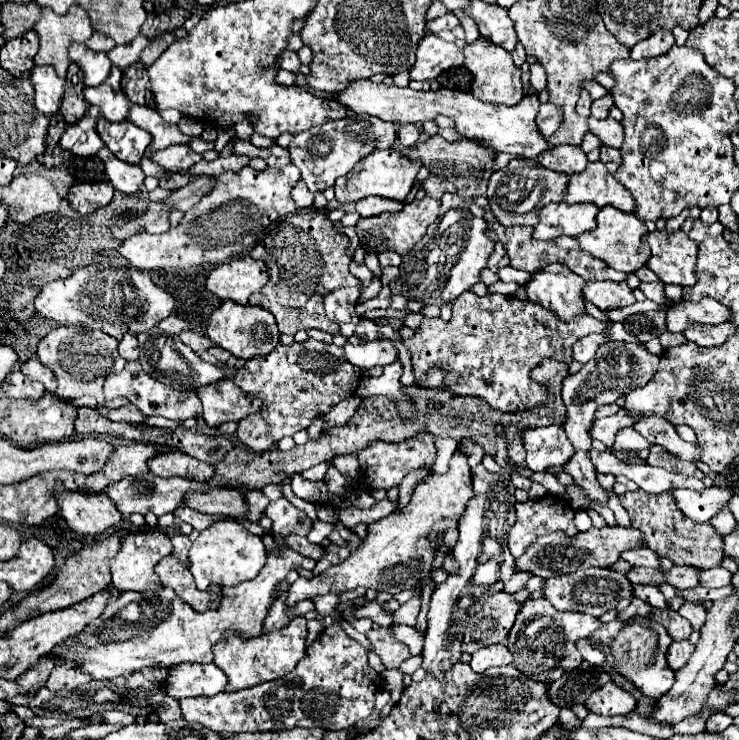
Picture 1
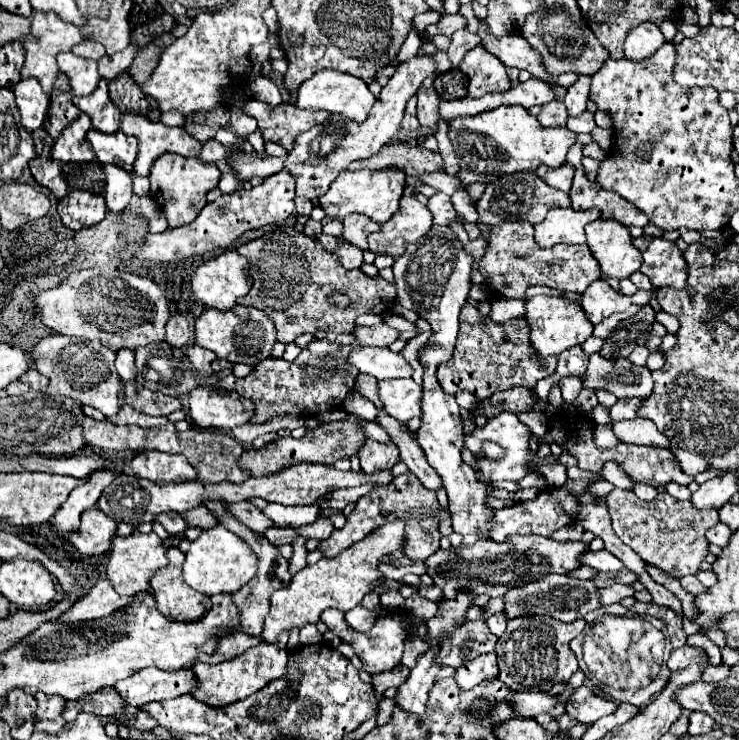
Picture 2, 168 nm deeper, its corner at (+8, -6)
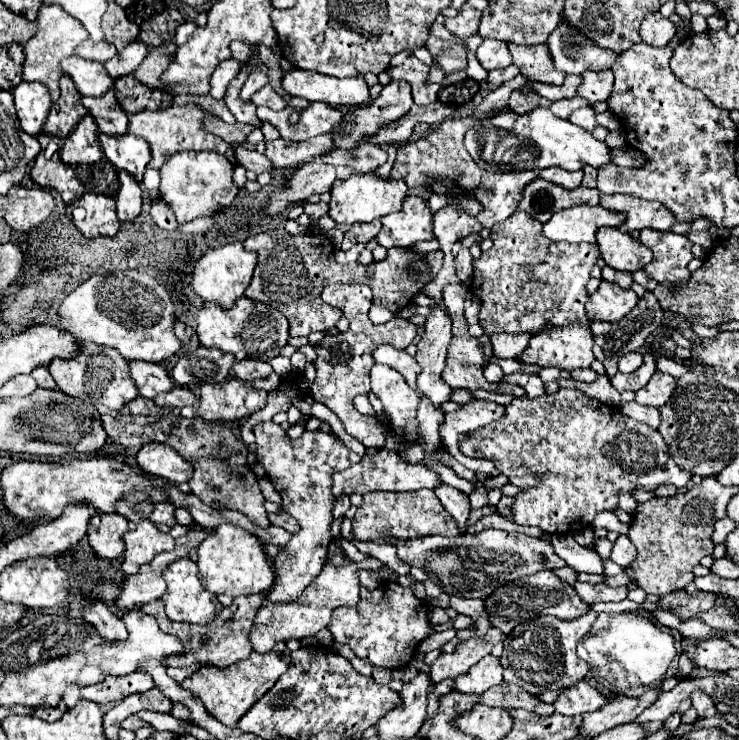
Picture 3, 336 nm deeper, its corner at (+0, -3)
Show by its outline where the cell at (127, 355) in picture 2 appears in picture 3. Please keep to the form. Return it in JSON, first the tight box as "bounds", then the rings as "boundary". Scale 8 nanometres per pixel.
{"bounds":[128,360,172,398],"boundary":[[[128,360],[130,376],[138,386],[138,392],[146,398],[152,398],[160,392],[166,392],[172,388],[172,382],[168,378],[168,372],[160,364],[144,362],[144,360]]]}

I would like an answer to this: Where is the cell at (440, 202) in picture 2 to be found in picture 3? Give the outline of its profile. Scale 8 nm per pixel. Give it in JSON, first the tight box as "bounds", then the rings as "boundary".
{"bounds":[434,206,482,250],"boundary":[[[444,206],[434,214],[434,236],[440,242],[440,248],[452,250],[452,244],[466,238],[468,234],[476,234],[482,230],[482,224],[476,222],[474,216],[454,208]]]}

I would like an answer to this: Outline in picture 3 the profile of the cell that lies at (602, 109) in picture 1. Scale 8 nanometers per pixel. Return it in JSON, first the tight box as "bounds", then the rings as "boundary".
{"bounds":[570,106,598,132],"boundary":[[[584,106],[584,108],[578,108],[576,112],[572,112],[570,122],[582,126],[582,128],[588,130],[588,132],[592,132],[592,130],[598,126],[598,122],[596,122],[596,112],[594,112],[592,106]]]}

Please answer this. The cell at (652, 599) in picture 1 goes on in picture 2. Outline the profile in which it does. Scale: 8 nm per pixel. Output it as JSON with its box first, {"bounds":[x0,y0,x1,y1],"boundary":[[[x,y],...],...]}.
{"bounds":[600,585,634,605],"boundary":[[[610,585],[606,589],[600,589],[600,603],[610,605],[610,603],[620,603],[624,597],[632,597],[634,589],[630,585]]]}

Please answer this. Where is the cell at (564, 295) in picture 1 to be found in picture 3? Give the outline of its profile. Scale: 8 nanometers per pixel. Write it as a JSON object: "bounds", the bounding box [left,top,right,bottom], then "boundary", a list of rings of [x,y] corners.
{"bounds":[520,320,594,370],"boundary":[[[574,320],[566,326],[552,326],[546,324],[540,334],[534,334],[530,340],[528,348],[520,354],[520,360],[526,364],[538,364],[538,366],[556,366],[564,370],[576,370],[576,368],[586,368],[594,362],[592,354],[592,344],[594,344],[594,334],[590,330],[590,324],[584,324],[580,320]]]}

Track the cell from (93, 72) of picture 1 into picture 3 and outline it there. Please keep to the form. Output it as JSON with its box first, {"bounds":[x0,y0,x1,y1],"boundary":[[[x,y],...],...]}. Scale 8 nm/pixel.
{"bounds":[62,56,114,96],"boundary":[[[70,56],[62,60],[62,70],[68,74],[82,96],[102,96],[114,84],[108,76],[104,64],[94,60],[84,60],[80,56]]]}

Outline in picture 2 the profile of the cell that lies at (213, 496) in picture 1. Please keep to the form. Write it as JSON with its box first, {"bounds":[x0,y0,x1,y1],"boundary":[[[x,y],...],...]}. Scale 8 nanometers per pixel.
{"bounds":[228,501,272,533],"boundary":[[[240,501],[240,503],[230,503],[228,511],[232,515],[236,515],[236,519],[240,519],[248,529],[256,531],[256,533],[264,533],[268,527],[272,525],[272,519],[268,519],[256,505],[252,505],[250,501]]]}

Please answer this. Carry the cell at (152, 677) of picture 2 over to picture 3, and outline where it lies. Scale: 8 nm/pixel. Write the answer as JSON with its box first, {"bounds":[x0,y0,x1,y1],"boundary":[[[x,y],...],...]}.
{"bounds":[80,672,156,706],"boundary":[[[132,672],[128,676],[108,676],[106,680],[102,680],[98,684],[82,688],[80,696],[86,700],[92,700],[96,704],[108,706],[108,704],[120,704],[130,694],[148,692],[152,688],[156,688],[156,684],[150,674]]]}

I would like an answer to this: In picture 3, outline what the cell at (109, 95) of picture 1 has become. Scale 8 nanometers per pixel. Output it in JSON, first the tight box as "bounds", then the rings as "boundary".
{"bounds":[82,88,128,134],"boundary":[[[110,88],[104,96],[98,96],[98,98],[84,96],[82,104],[94,116],[100,132],[104,132],[104,134],[124,134],[126,132],[128,118],[116,100],[114,88]]]}

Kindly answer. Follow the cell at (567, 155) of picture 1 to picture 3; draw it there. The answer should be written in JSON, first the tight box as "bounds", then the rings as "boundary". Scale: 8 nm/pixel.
{"bounds":[540,168,582,190],"boundary":[[[544,168],[544,170],[540,170],[540,176],[548,182],[554,182],[554,184],[568,188],[568,190],[574,190],[582,184],[582,170],[568,172],[562,168]]]}

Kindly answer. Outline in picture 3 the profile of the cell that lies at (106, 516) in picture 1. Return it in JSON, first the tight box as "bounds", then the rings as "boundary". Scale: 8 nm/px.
{"bounds":[88,512,128,558],"boundary":[[[96,512],[88,524],[88,542],[100,558],[118,558],[124,552],[122,536],[128,532],[128,520],[120,514]]]}

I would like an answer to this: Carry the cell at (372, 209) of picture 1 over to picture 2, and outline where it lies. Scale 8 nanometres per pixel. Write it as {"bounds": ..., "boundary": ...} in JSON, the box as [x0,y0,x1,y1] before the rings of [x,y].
{"bounds":[340,215,380,251],"boundary":[[[348,215],[342,219],[344,223],[344,231],[340,235],[340,239],[348,245],[356,245],[362,251],[369,249],[368,235],[380,231],[380,223],[372,223],[368,217],[364,215]]]}

